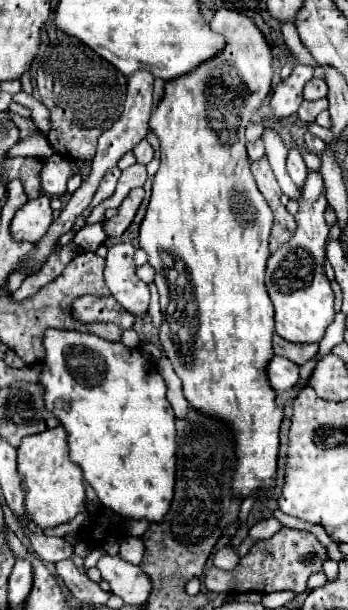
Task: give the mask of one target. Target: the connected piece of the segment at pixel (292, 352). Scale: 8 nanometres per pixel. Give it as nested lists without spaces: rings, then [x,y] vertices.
[[[274,334],[274,354],[292,360],[298,366],[310,360],[316,352],[318,352],[318,344],[288,344],[288,340],[280,340],[280,336]]]

